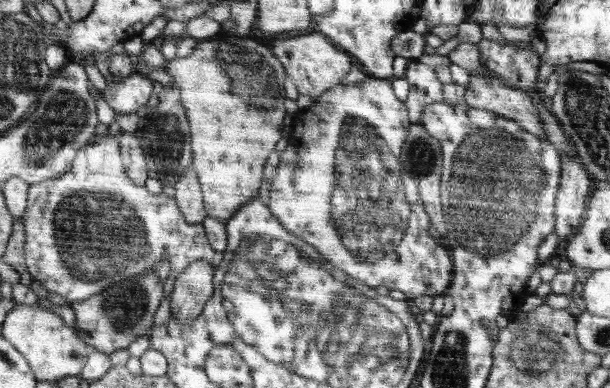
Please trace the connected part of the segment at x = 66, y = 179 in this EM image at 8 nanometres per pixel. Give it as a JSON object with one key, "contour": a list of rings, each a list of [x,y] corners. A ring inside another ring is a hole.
{"contour":[[[120,135],[93,138],[77,153],[70,172],[30,185],[29,209],[22,221],[26,232],[25,259],[30,275],[46,291],[64,297],[68,303],[80,303],[111,285],[156,272],[162,259],[168,261],[170,274],[178,278],[194,261],[206,260],[216,267],[220,258],[218,251],[210,245],[205,225],[202,222],[190,225],[176,199],[164,193],[153,195],[145,186],[134,184],[126,176]]]}

